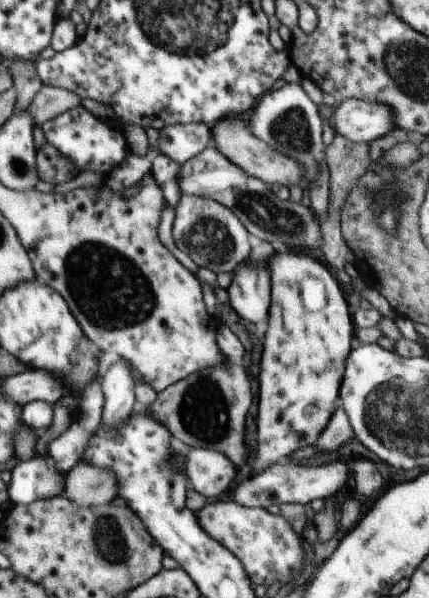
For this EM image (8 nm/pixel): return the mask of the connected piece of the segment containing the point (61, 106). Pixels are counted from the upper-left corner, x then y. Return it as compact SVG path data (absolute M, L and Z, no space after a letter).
M45 86L30 107L31 115L39 126L71 109L81 107L83 97L63 87Z

